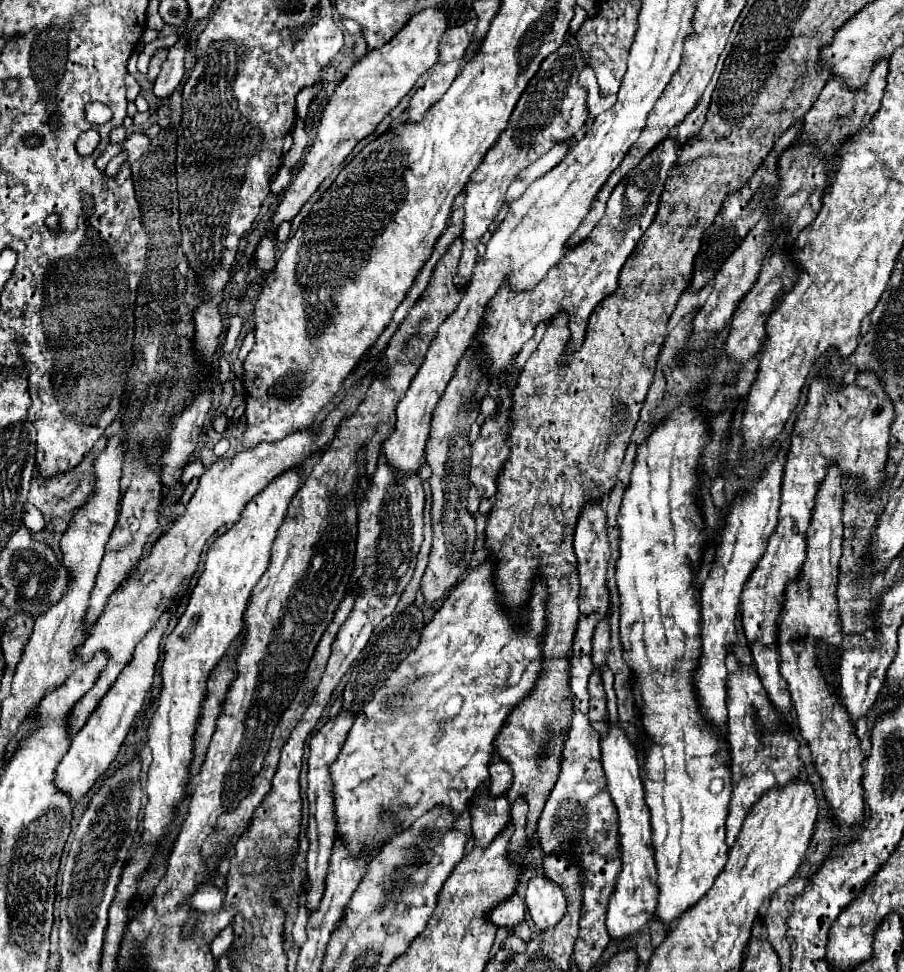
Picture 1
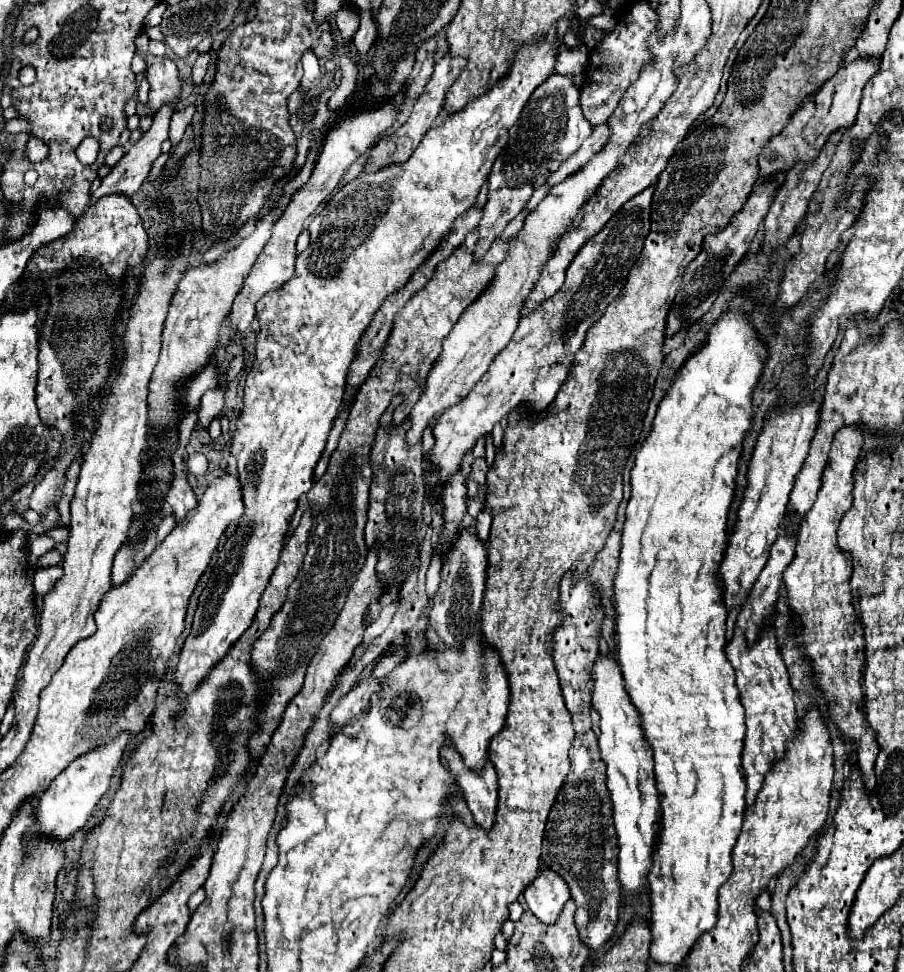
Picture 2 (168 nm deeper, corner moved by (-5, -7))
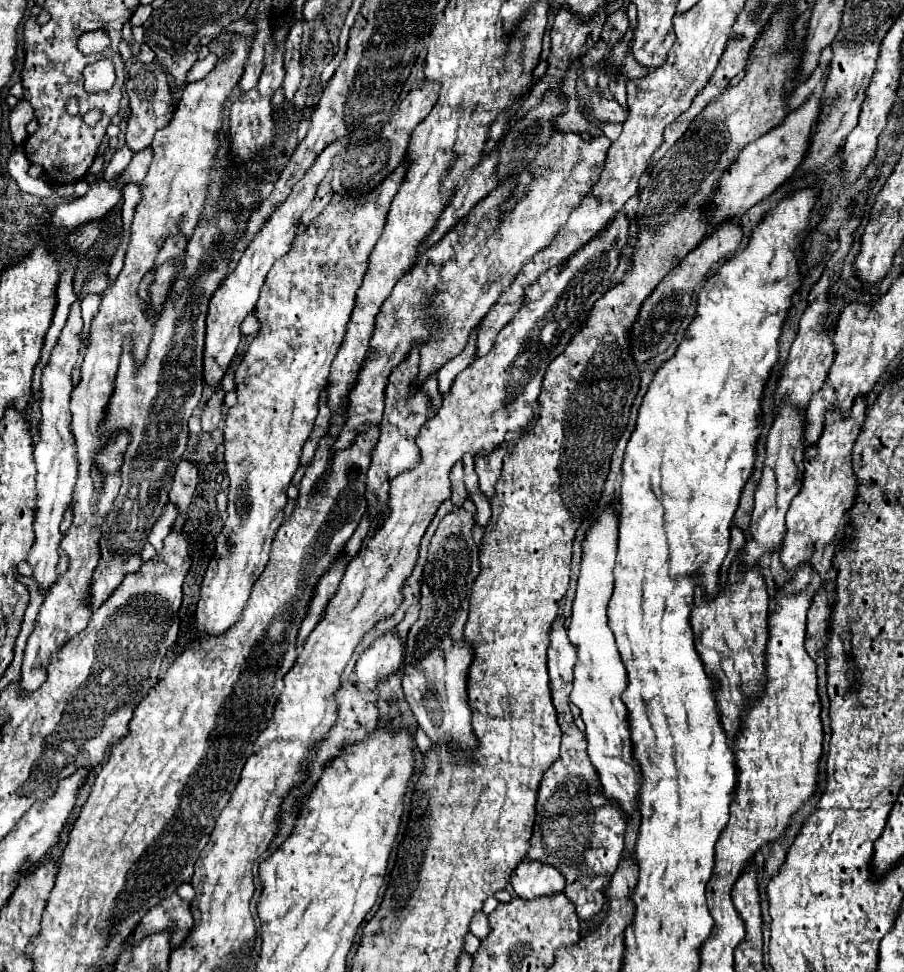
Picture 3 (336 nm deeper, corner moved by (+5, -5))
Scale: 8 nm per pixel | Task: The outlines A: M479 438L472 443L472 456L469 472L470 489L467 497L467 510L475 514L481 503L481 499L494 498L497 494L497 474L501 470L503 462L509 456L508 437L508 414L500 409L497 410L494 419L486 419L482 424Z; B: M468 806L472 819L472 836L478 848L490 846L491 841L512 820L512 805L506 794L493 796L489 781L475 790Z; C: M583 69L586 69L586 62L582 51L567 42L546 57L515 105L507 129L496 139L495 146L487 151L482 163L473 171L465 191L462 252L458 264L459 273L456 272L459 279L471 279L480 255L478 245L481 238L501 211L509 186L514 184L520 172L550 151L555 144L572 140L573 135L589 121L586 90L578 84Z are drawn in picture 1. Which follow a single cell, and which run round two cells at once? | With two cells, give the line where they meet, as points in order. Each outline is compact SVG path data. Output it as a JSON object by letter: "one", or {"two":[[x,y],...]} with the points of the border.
{"A":"one","B":"one","C":"one"}

